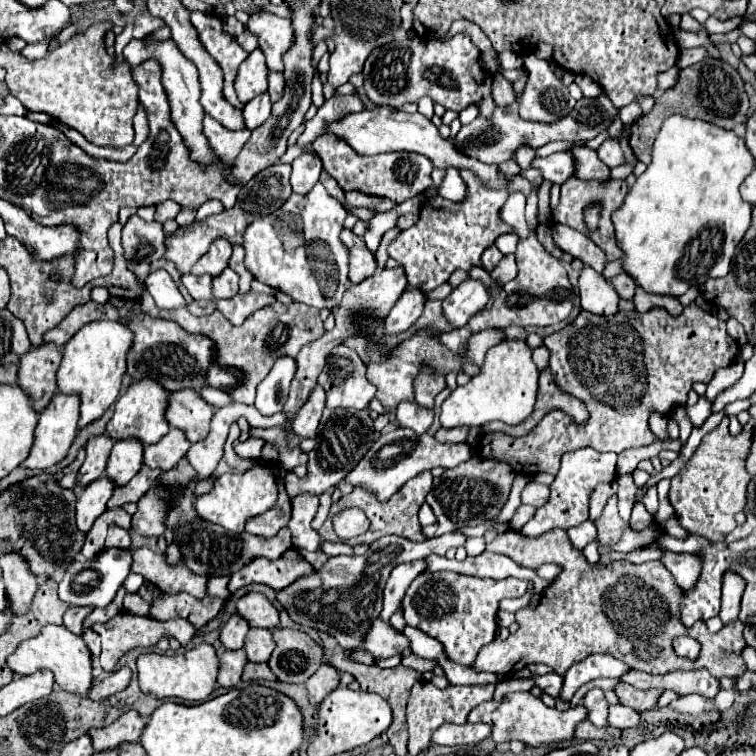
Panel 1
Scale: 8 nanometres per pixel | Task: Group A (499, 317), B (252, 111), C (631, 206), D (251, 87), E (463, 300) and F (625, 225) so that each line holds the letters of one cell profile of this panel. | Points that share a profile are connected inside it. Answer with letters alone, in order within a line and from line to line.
A
B
C F
D
E

